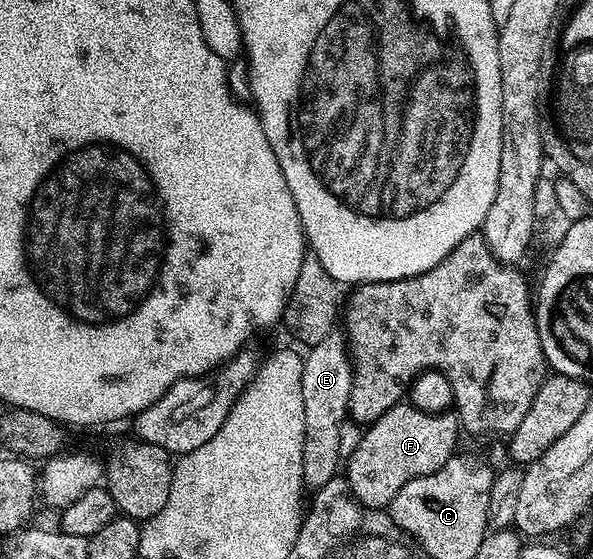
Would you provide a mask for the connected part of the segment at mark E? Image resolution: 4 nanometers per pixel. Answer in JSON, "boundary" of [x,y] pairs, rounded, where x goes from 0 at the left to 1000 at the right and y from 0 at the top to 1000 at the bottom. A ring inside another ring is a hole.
{"boundary":[[[563,589],[538,615],[523,619],[511,644],[508,714],[513,716],[514,730],[514,800],[509,801],[509,843],[511,866],[519,877],[540,875],[573,841],[573,769],[589,746],[587,717],[592,703],[594,655],[583,601]]]}

